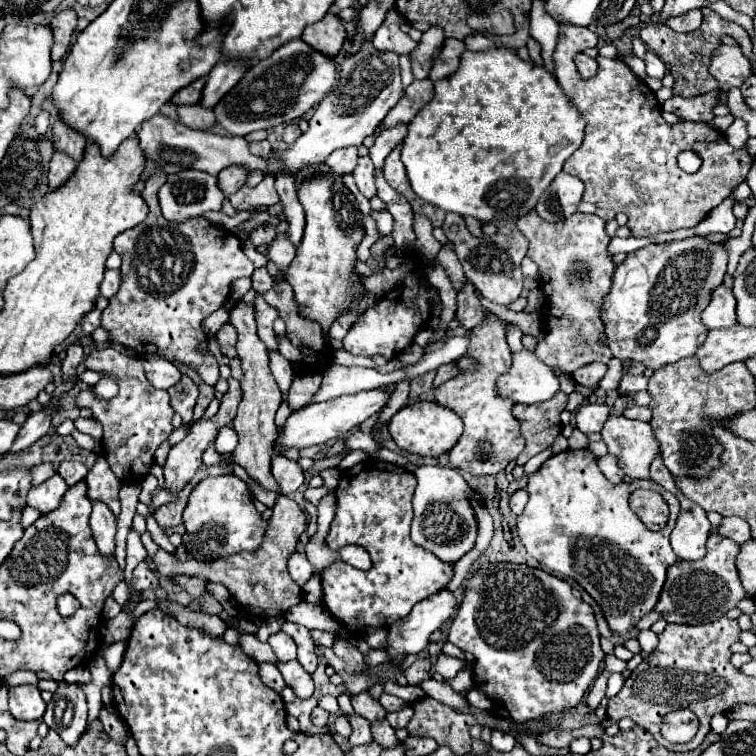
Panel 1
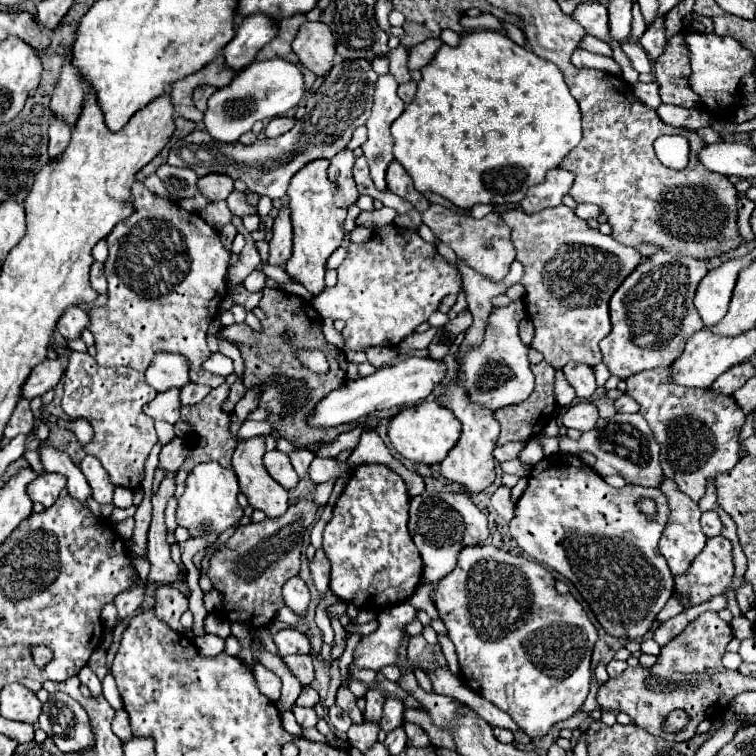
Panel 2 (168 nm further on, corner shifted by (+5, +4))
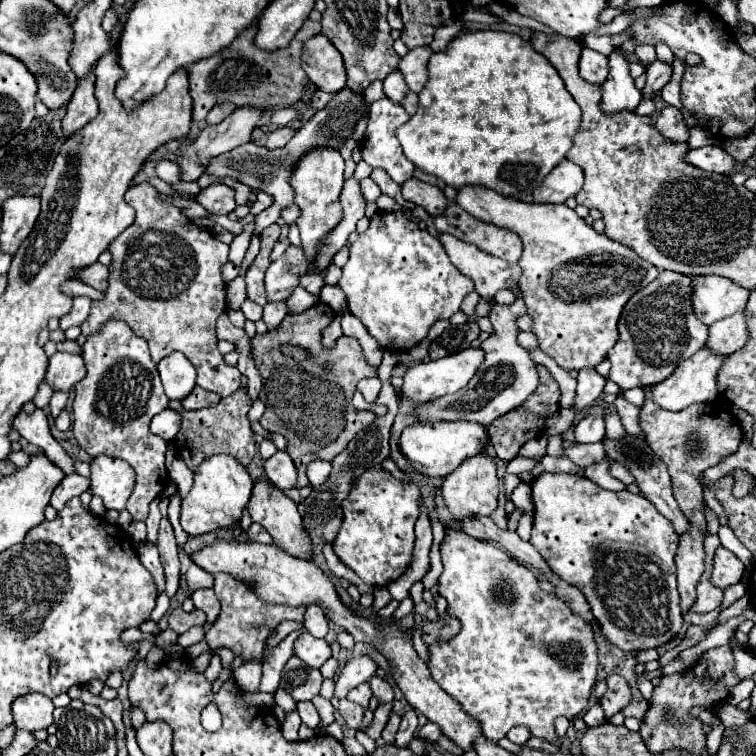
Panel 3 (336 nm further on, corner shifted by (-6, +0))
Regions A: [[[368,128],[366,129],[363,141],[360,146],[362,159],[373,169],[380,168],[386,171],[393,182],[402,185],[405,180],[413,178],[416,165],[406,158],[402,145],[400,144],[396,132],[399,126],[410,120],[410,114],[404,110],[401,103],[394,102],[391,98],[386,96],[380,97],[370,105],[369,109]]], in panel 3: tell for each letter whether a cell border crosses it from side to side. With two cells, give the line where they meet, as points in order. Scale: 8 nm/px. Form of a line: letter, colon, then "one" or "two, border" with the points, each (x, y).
A: one

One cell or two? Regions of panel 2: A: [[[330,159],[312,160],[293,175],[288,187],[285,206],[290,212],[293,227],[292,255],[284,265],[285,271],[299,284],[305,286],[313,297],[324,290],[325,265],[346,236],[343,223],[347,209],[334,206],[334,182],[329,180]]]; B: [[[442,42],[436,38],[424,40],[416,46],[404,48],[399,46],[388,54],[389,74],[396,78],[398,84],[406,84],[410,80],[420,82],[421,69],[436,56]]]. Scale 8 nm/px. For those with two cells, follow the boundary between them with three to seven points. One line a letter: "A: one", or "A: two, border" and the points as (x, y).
A: one
B: two, border (408, 49), (405, 65), (412, 79)

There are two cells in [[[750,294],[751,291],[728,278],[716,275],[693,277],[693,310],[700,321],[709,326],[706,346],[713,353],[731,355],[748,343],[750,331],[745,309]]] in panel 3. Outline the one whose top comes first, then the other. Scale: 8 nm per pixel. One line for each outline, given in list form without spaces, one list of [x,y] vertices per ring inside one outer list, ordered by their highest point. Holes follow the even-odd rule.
[[[716,275],[693,277],[693,310],[709,327],[746,309],[751,291]]]
[[[739,310],[732,316],[714,322],[709,327],[706,346],[713,353],[727,354],[740,350],[746,346],[750,331],[747,324],[747,311]]]

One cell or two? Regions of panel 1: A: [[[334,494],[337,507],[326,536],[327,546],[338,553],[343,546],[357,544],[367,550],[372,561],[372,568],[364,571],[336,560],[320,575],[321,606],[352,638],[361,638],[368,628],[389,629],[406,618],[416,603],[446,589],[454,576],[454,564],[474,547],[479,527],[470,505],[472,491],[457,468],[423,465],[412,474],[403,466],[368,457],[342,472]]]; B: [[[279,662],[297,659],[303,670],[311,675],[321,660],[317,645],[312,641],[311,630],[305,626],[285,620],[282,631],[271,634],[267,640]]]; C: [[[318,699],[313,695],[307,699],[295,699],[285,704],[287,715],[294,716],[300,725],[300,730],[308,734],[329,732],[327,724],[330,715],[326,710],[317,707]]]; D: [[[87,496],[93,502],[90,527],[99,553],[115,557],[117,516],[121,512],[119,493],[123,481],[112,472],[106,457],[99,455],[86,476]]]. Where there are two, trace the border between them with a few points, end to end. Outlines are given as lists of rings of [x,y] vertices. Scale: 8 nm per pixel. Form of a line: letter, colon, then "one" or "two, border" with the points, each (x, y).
A: two, border (414, 474), (416, 484), (412, 496), (410, 537), (442, 560), (454, 563)
B: two, border (282, 631), (287, 633), (294, 642), (297, 658)
C: two, border (316, 707), (310, 713), (310, 720), (316, 726), (326, 727)
D: two, border (93, 503), (101, 501), (116, 516)

